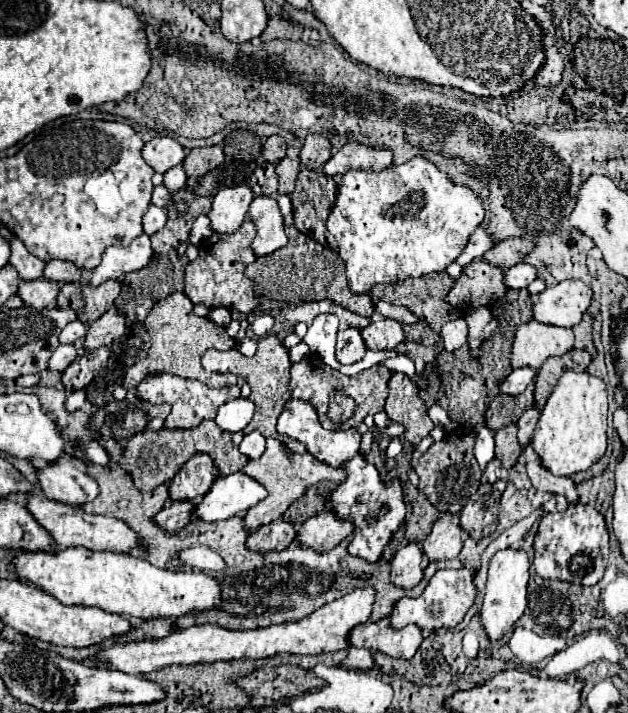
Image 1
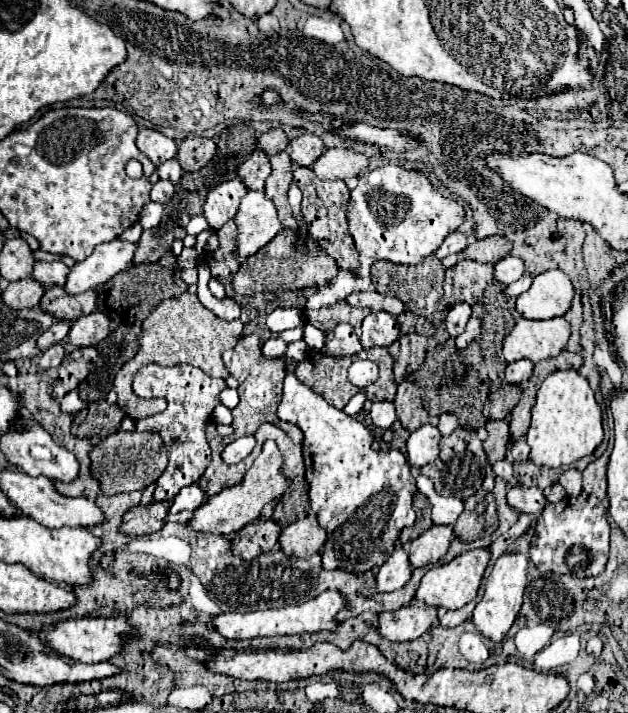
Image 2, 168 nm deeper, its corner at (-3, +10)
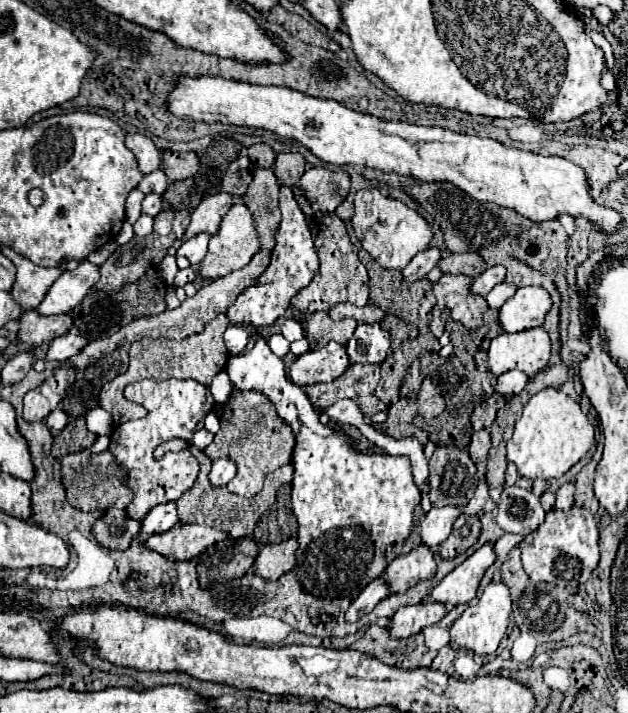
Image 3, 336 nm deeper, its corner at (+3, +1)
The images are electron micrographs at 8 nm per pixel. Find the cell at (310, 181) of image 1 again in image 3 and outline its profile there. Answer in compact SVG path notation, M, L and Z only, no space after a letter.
M299 185L293 187L293 195L295 195L301 211L305 213L311 237L315 241L315 251L319 255L319 269L317 269L315 277L311 279L311 283L291 299L291 305L297 307L301 313L329 311L331 307L335 307L337 303L343 303L343 301L349 301L349 303L353 303L357 307L367 305L367 301L369 301L367 269L359 261L357 251L353 249L353 243L349 241L345 223L337 217L337 213L315 211L311 201L305 197L305 191Z

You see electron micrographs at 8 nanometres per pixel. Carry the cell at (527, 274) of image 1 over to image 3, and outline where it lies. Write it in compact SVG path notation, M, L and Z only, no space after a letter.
M495 265L495 267L485 269L485 271L473 281L471 291L477 293L477 295L487 295L497 283L503 283L503 281L505 281L505 273L507 273L507 269L505 269L503 265Z

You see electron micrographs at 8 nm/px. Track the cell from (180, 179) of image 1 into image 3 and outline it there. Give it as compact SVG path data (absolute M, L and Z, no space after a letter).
M157 169L157 171L153 171L153 173L149 173L149 175L143 177L143 181L139 183L139 189L143 193L159 193L159 195L163 195L165 189L167 189L167 185L169 185L167 175L161 169Z

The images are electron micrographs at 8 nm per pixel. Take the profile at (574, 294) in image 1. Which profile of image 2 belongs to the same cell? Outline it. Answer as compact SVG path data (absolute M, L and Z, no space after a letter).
M561 270L535 276L531 288L517 296L517 312L527 320L549 320L563 316L573 300L573 286Z

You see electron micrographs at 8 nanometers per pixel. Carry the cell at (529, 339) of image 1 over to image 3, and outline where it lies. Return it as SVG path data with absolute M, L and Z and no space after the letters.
M527 329L519 333L501 333L489 347L489 371L501 375L511 369L519 369L533 377L549 363L551 339L545 329Z

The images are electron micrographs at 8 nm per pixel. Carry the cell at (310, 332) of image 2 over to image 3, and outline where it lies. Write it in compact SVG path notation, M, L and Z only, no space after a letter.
M377 187L357 191L355 215L351 219L351 225L355 233L361 233L359 241L363 249L369 251L369 255L385 269L405 269L407 263L417 253L425 251L433 239L431 225L415 209L407 207L401 199L383 195Z

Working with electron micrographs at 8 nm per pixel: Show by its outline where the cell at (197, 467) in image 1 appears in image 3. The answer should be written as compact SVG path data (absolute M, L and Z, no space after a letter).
M169 379L169 381L137 381L125 387L125 397L141 405L149 411L147 417L137 421L127 421L115 427L111 435L109 451L113 451L115 459L127 469L127 483L135 491L133 501L127 505L127 515L131 519L143 519L153 507L169 501L177 501L187 489L193 487L197 475L199 475L199 463L191 455L189 447L183 453L175 453L173 457L165 457L157 461L153 457L153 451L159 443L181 437L187 441L187 445L193 443L193 433L197 429L203 429L205 415L213 409L215 401L209 391L209 387L191 381L191 379Z

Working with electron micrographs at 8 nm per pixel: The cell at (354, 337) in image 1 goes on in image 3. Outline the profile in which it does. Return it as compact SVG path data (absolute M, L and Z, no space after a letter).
M329 341L325 347L307 351L291 365L289 379L299 385L311 385L311 383L327 383L337 379L347 367L351 365L349 355L343 345Z

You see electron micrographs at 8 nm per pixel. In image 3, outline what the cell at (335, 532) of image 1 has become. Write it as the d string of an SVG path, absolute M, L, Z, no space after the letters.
M289 537L277 545L263 545L259 557L255 559L255 571L267 579L279 579L283 573L289 573L297 563L297 537Z

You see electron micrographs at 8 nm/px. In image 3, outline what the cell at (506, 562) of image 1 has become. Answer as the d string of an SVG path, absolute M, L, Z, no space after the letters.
M491 581L483 595L479 597L477 605L465 609L465 613L453 623L451 627L451 647L467 649L477 655L491 655L499 647L507 625L511 621L511 591L503 581Z

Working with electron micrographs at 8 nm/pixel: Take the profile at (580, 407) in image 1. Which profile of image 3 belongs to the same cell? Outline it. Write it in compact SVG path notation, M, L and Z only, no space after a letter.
M547 387L535 393L523 407L521 419L515 423L515 433L507 443L507 459L517 465L521 477L527 479L553 479L567 473L579 459L587 455L595 431L579 403L565 395L561 389Z

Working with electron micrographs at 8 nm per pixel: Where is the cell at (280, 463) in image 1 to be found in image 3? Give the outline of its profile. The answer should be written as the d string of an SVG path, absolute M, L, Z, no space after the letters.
M179 523L171 527L165 533L151 535L145 545L161 555L175 557L179 561L187 561L209 549L213 543L223 541L227 537L225 531L209 527L209 525L197 525L197 523Z

